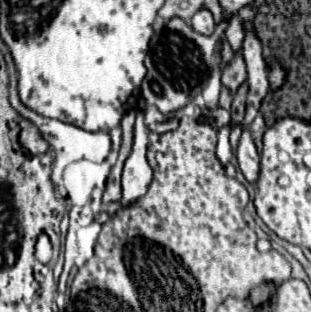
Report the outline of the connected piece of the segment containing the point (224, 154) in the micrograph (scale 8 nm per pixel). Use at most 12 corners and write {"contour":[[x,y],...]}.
{"contour":[[231,127],[219,129],[217,157],[223,165],[231,161]]}

